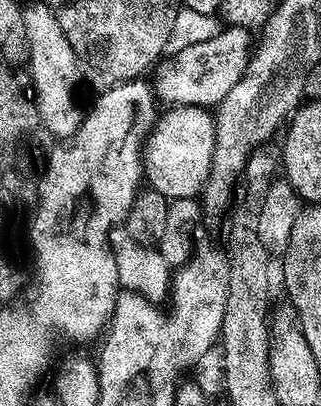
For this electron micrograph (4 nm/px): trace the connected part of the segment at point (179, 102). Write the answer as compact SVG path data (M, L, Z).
M227 26L222 32L215 34L209 40L201 40L201 44L189 44L189 48L174 51L171 58L164 57L154 67L155 82L153 94L163 104L177 106L202 106L213 108L237 84L237 80L247 67L249 51L253 46L246 29L241 26Z

